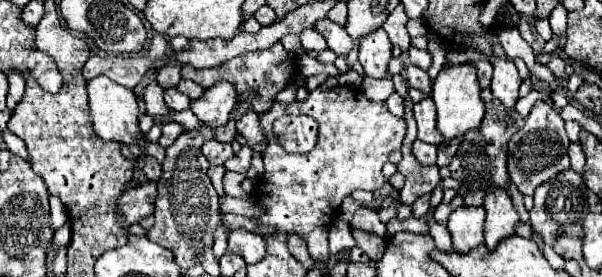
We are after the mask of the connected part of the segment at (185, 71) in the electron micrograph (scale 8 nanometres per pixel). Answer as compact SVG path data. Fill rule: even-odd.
M280 42L274 44L272 48L254 50L254 52L250 52L250 54L238 56L238 58L228 60L228 62L224 62L222 66L214 66L214 68L194 68L194 66L188 66L188 64L182 66L182 78L184 78L184 80L192 80L192 82L200 84L202 88L210 88L210 86L214 86L214 84L220 82L220 80L228 80L228 82L232 82L232 84L236 86L238 94L242 94L242 92L248 90L248 88L254 88L254 90L258 92L256 98L248 98L248 100L242 102L232 111L235 121L238 120L244 112L247 112L249 107L254 108L258 114L270 110L270 108L272 108L272 104L270 104L272 98L286 86L288 80L294 80L296 74L298 74L298 56L288 54L288 52L282 48ZM288 56L290 56L290 68L288 68Z

